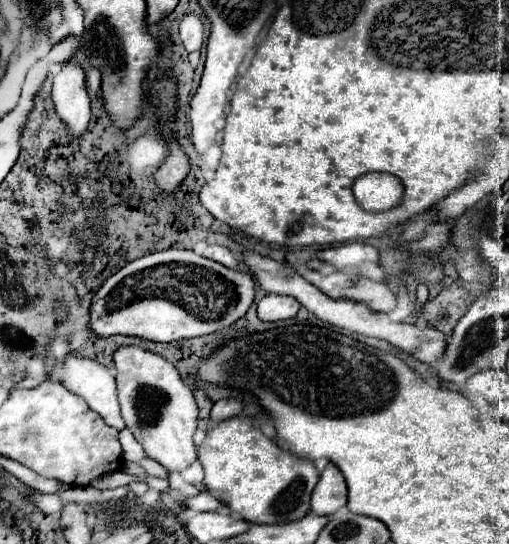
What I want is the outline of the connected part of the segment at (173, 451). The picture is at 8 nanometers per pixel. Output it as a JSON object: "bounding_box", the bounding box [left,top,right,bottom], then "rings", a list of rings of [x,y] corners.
{"bounding_box":[113,347,197,471],"rings":[[[139,347],[117,349],[113,361],[117,369],[117,393],[123,421],[143,445],[145,453],[169,471],[183,471],[193,465],[197,461],[197,447],[193,443],[197,403],[193,391],[181,381],[173,363]]]}

